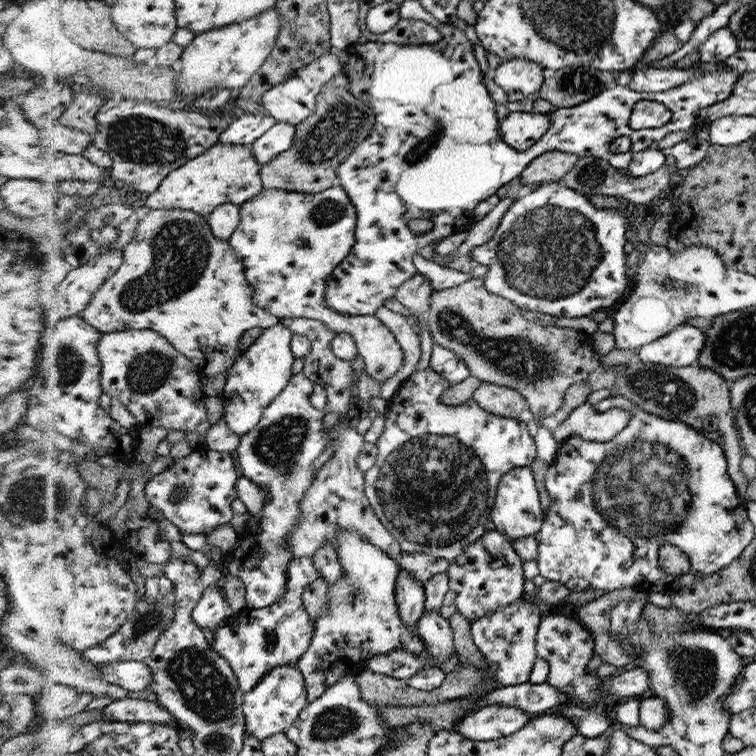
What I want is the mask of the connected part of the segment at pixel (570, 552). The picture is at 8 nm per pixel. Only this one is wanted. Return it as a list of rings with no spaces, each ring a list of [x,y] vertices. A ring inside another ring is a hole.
[[[622,395],[609,396],[594,405],[596,413],[608,412],[612,408],[622,408],[632,414],[632,419],[628,421],[628,425],[614,439],[600,443],[582,440],[580,436],[570,436],[570,438],[566,438],[562,444],[557,446],[556,458],[550,464],[544,480],[544,486],[551,498],[551,504],[546,512],[545,524],[543,524],[542,530],[535,535],[538,542],[538,557],[535,560],[539,568],[539,574],[547,578],[547,580],[561,582],[566,585],[566,588],[574,592],[580,592],[589,588],[604,589],[609,592],[616,589],[633,587],[638,591],[645,592],[646,595],[650,594],[650,592],[662,592],[662,594],[665,592],[673,595],[685,586],[692,586],[695,583],[695,575],[697,575],[697,578],[703,578],[703,576],[710,576],[729,566],[753,543],[752,538],[755,537],[755,526],[753,521],[749,519],[748,503],[740,497],[733,478],[728,474],[728,458],[725,456],[725,450],[722,449],[722,446],[718,445],[718,442],[710,440],[705,434],[698,432],[696,428],[692,428],[688,424],[680,421],[668,421],[652,413],[645,412],[642,408],[638,408],[636,404],[633,404],[628,397]],[[664,544],[680,548],[690,558],[690,574],[685,576],[666,574],[662,570],[658,556],[660,546],[664,546]]]

